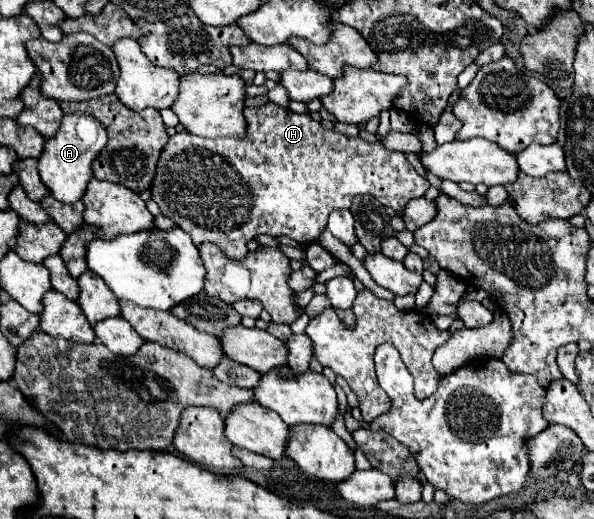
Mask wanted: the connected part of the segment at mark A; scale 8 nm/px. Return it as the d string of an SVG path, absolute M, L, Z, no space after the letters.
M64 114L62 124L54 138L48 138L44 144L44 150L38 158L38 174L42 184L50 190L50 194L64 202L72 204L80 200L86 192L86 184L92 178L92 162L100 154L100 150L106 146L108 134L104 126L94 120L90 114Z

